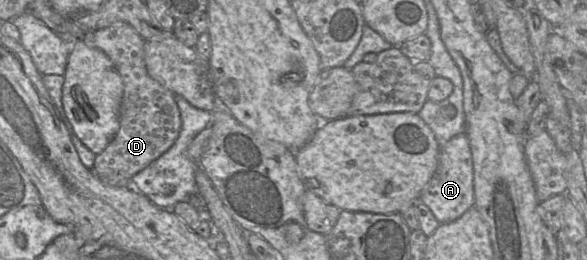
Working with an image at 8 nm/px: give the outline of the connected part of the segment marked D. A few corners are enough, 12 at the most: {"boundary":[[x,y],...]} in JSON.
{"boundary":[[117,21],[82,41],[124,84],[119,131],[93,170],[130,179],[176,142],[175,94]]}

